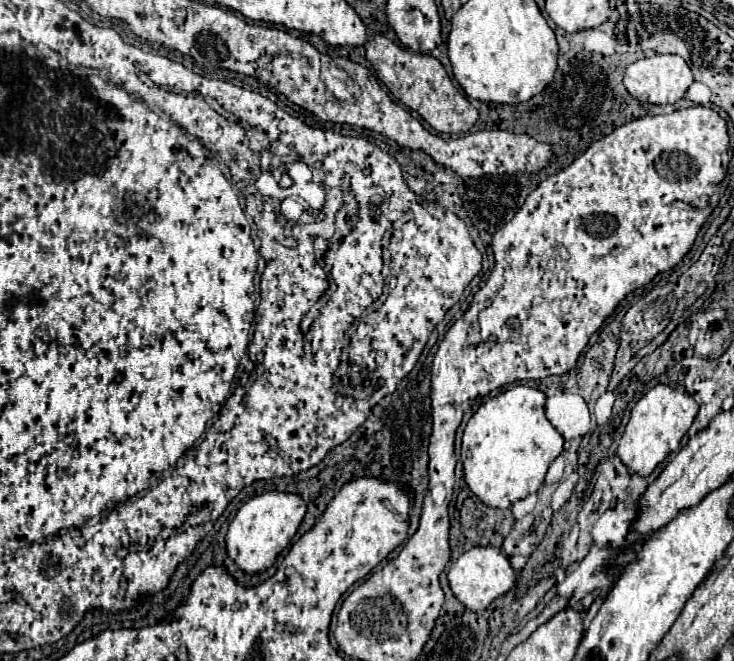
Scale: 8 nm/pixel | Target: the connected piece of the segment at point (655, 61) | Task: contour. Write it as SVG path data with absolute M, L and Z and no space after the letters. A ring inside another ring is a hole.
M650 55L650 57L644 57L636 63L632 63L626 69L626 75L624 75L624 85L634 99L638 99L640 103L656 103L656 105L676 103L678 99L682 99L686 95L692 81L694 81L694 75L692 75L690 67L678 55Z

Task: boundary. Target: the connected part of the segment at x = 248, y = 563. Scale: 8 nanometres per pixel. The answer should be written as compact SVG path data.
M268 491L248 499L228 527L228 533L226 533L228 555L246 573L260 573L268 569L276 561L278 553L294 537L298 525L302 523L304 513L306 513L306 503L298 493Z

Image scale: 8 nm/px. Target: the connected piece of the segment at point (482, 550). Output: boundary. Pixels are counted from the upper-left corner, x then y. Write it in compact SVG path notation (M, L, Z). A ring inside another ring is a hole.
M472 547L448 571L448 581L462 605L472 611L484 611L494 599L506 595L516 585L516 573L508 561L508 557L494 547Z

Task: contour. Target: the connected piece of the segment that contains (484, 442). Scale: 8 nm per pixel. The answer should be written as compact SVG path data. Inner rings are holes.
M514 385L488 399L468 421L460 459L472 493L490 507L508 509L544 483L550 463L562 453L564 437L544 415L546 395L540 389Z

